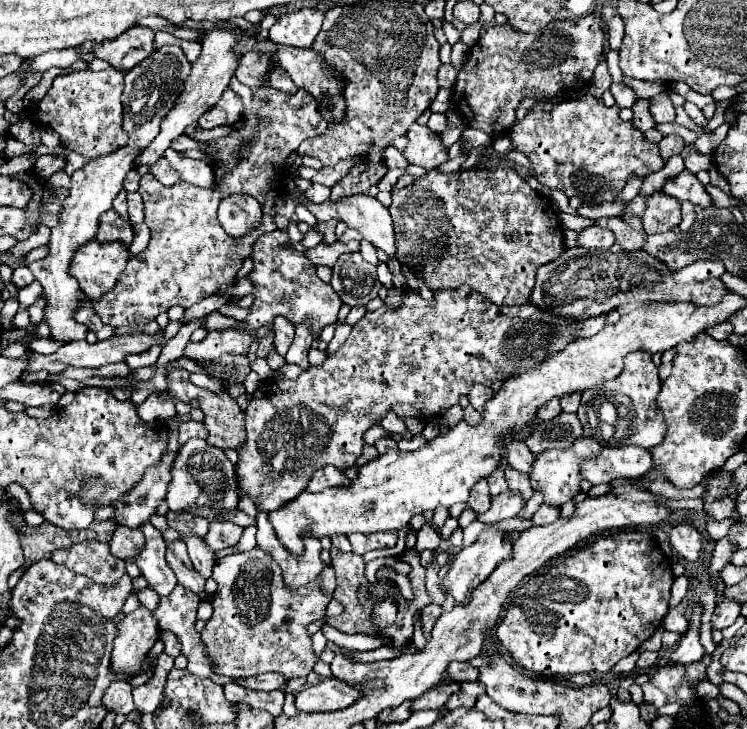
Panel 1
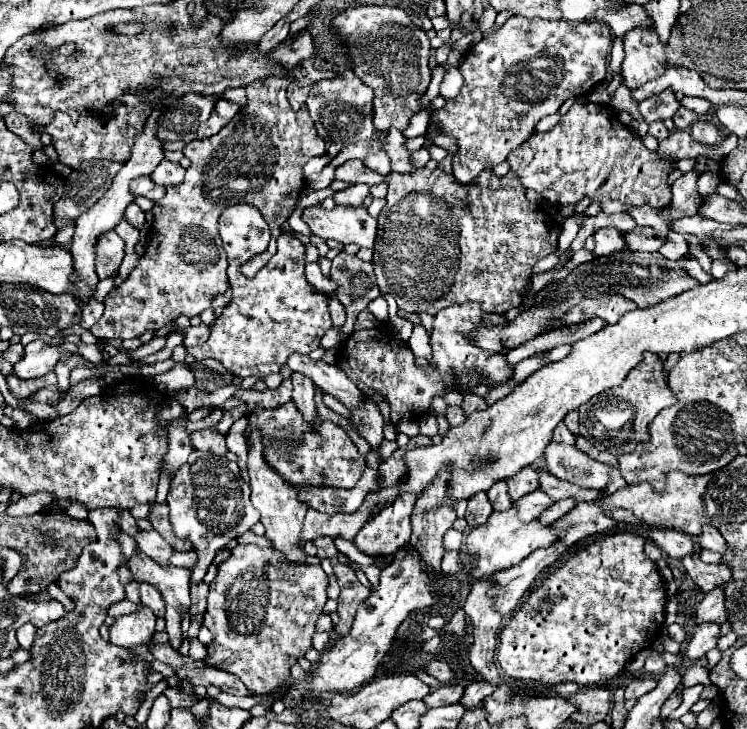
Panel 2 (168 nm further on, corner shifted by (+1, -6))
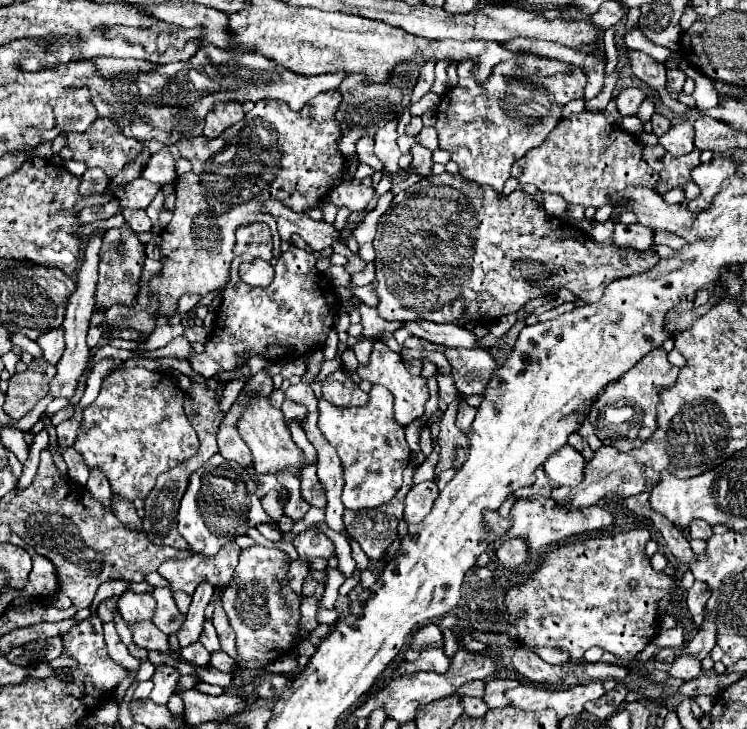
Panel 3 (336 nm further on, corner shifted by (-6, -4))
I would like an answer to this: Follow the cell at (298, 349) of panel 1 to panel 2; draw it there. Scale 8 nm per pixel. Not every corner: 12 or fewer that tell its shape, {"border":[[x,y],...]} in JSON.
{"border":[[293,372],[293,402],[313,422],[313,382]]}

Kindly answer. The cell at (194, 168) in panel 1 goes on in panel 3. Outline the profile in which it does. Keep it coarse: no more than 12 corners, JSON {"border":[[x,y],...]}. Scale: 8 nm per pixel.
{"border":[[166,148],[150,154],[142,176],[158,186],[172,184],[174,158]]}

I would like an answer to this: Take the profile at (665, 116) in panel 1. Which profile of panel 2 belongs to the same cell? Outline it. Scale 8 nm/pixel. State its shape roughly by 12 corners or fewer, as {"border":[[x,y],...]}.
{"border":[[671,90],[639,104],[645,122],[667,120],[679,110]]}

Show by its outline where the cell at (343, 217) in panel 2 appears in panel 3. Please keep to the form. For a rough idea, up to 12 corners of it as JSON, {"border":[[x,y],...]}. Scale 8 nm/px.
{"border":[[278,200],[262,212],[278,222],[282,240],[298,234],[312,250],[328,248],[340,232],[328,222],[314,222]]}

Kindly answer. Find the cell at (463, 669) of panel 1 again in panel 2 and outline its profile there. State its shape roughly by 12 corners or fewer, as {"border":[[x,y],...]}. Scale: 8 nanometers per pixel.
{"border":[[433,662],[427,674],[441,684],[451,684],[455,672],[447,662]]}

